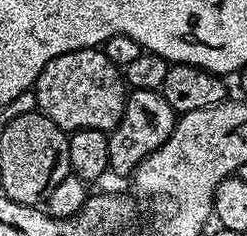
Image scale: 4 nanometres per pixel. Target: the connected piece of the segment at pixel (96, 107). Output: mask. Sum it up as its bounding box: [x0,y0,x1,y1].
[33,49,129,132]

